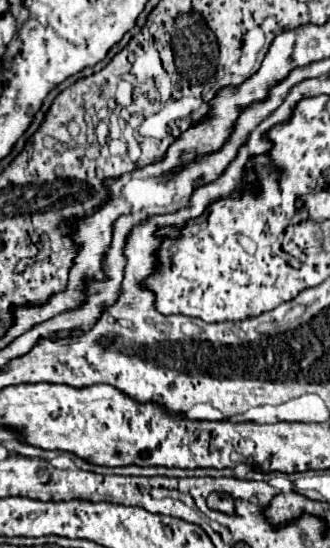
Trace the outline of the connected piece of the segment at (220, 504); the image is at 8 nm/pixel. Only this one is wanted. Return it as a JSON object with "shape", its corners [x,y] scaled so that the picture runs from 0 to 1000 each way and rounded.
{"shape":[[[639,900],[627,907],[627,922],[633,922],[633,929],[652,929],[652,932],[670,932],[670,936],[688,936],[688,940],[712,936],[706,911],[688,900]]]}

